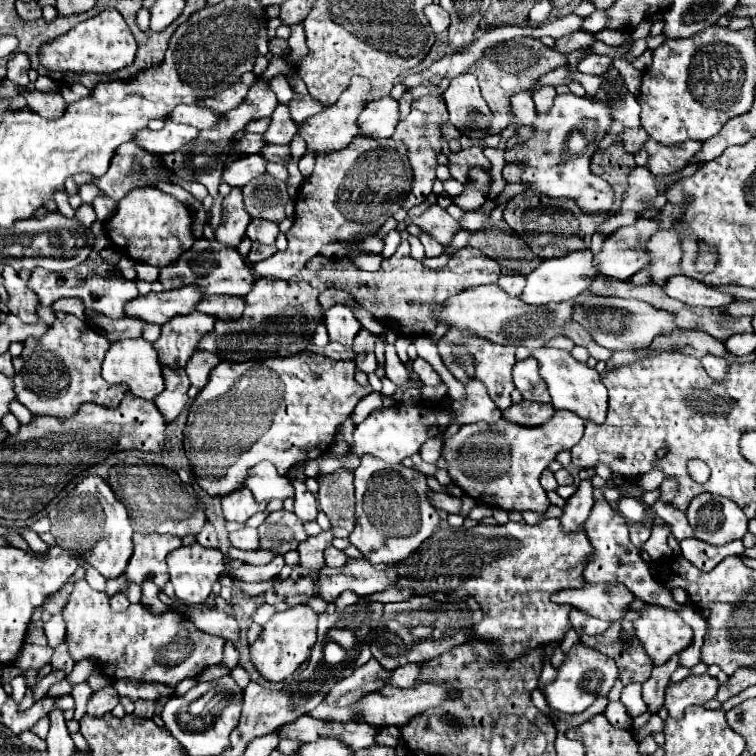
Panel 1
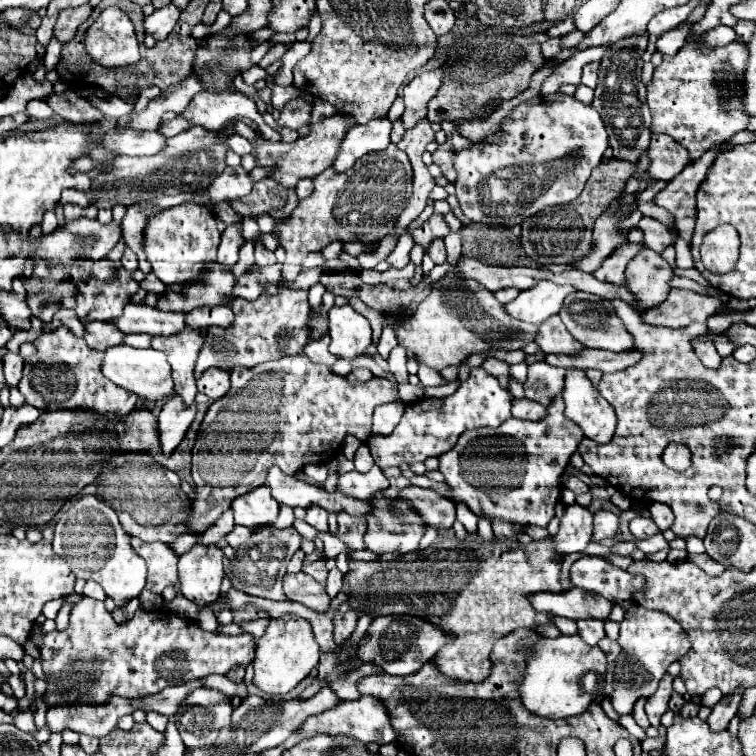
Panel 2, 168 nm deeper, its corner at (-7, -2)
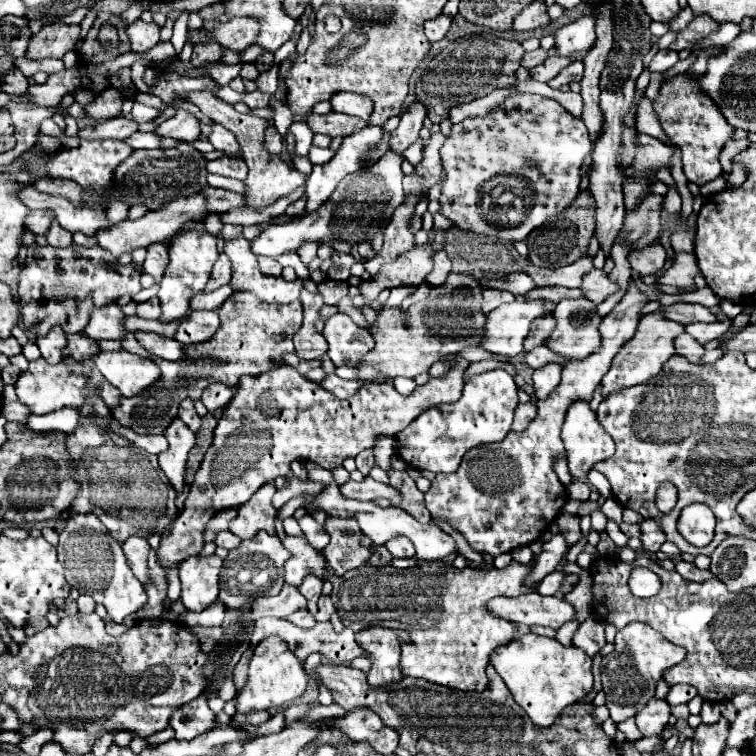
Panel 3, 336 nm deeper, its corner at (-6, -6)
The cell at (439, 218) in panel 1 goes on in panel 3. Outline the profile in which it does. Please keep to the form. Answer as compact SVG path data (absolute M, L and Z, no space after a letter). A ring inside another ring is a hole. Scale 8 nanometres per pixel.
M432 240L422 246L414 246L412 250L400 254L394 262L384 264L380 274L372 278L372 284L378 288L392 288L392 286L408 286L408 284L422 284L428 272L432 270Z

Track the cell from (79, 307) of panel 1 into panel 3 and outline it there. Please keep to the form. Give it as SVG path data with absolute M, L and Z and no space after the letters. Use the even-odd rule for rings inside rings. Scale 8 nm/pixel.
M54 326L46 336L36 336L36 346L50 364L58 364L62 350L66 348L66 332L62 326Z

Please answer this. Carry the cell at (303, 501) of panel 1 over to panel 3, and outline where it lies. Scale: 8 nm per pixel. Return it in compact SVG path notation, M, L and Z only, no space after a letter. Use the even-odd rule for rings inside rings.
M304 514L298 522L300 522L300 528L302 528L302 532L306 534L306 540L310 542L310 546L316 548L316 550L324 550L326 544L330 542L330 536L328 536L328 532L314 520L314 516L312 516L312 514Z

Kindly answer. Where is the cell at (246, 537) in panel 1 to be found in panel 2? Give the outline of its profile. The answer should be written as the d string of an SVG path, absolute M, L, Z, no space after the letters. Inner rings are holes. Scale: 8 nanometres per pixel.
M235 526L235 528L227 534L227 542L229 542L231 548L237 550L241 544L245 544L245 542L249 540L249 536L251 536L251 530L249 530L249 528L245 528L245 526Z

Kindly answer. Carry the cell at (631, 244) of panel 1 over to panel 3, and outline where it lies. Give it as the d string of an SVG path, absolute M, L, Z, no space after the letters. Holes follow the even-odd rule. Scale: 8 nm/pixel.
M594 268L584 276L584 282L580 288L586 298L600 304L602 300L606 300L610 294L614 294L618 290L618 284L610 282L610 276L602 268Z

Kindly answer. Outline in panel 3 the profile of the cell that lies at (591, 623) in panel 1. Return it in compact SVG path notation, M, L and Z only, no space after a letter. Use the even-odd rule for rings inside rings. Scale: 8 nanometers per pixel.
M588 616L576 630L574 634L574 646L582 648L586 654L594 656L602 650L602 646L606 644L606 638L604 638L604 624L602 620L598 620L596 616Z

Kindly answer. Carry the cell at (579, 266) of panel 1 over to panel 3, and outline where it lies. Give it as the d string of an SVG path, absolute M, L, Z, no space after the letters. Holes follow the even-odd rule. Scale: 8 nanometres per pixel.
M514 300L510 304L502 304L488 314L486 322L486 340L482 348L502 354L502 356L518 356L524 352L522 342L530 332L530 324L536 318L548 314L548 300Z

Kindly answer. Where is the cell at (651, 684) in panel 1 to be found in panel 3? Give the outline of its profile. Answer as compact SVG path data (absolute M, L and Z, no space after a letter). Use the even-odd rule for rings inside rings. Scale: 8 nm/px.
M652 698L638 714L636 714L636 726L640 728L642 736L654 736L664 730L670 718L670 704L666 700Z

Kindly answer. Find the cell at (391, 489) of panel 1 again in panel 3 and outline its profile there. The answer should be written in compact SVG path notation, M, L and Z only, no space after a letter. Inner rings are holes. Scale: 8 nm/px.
M390 540L384 544L392 558L414 558L414 546L406 540Z

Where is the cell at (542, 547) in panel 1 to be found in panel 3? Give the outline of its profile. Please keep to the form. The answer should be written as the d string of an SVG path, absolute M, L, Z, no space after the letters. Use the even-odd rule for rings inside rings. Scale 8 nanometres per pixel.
M418 560L418 564L416 566L412 566L412 568L394 568L394 566L372 566L372 564L364 564L364 566L358 566L358 568L354 568L354 570L348 570L344 576L330 576L330 582L332 582L332 600L334 600L334 606L336 606L336 610L338 610L338 616L340 616L340 620L344 622L344 626L348 626L348 628L352 628L354 632L358 632L358 630L362 630L362 628L366 628L366 626L388 626L388 628L402 628L402 630L406 630L408 634L410 634L410 644L408 644L408 650L404 650L404 654L402 654L402 662L400 662L400 666L402 666L402 674L404 676L414 676L414 678L424 678L424 680L430 680L430 682L434 682L434 684L442 684L442 686L448 686L448 688L458 688L458 690L484 690L486 688L486 684L488 684L488 678L486 678L486 672L484 672L484 668L486 668L486 664L488 664L488 658L490 658L490 654L492 654L492 650L494 648L498 648L498 646L502 646L502 644L506 644L506 642L510 642L510 640L514 640L514 636L516 636L516 632L518 632L518 624L516 622L510 622L510 620L502 620L502 618L498 618L498 616L492 616L490 612L488 612L488 600L492 600L494 596L520 596L520 594L526 594L526 592L530 592L530 590L536 590L536 588L530 588L530 586L526 586L526 578L528 578L528 574L530 574L530 564L520 564L520 562L516 562L516 560L512 560L506 568L472 568L472 566L466 566L466 568L456 568L456 566L452 566L452 564L446 564L444 560L434 560L434 562L424 562L424 560Z

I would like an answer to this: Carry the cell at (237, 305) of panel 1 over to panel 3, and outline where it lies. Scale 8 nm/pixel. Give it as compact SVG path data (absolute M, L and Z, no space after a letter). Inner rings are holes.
M192 312L176 332L176 340L182 344L198 344L208 340L222 326L218 312Z

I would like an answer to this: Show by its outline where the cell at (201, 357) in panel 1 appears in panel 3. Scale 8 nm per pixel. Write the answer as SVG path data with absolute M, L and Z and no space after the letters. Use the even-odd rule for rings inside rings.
M212 382L202 392L202 402L208 408L208 412L214 412L218 408L224 408L230 402L232 396L234 396L234 388L232 386L226 386L222 382Z

